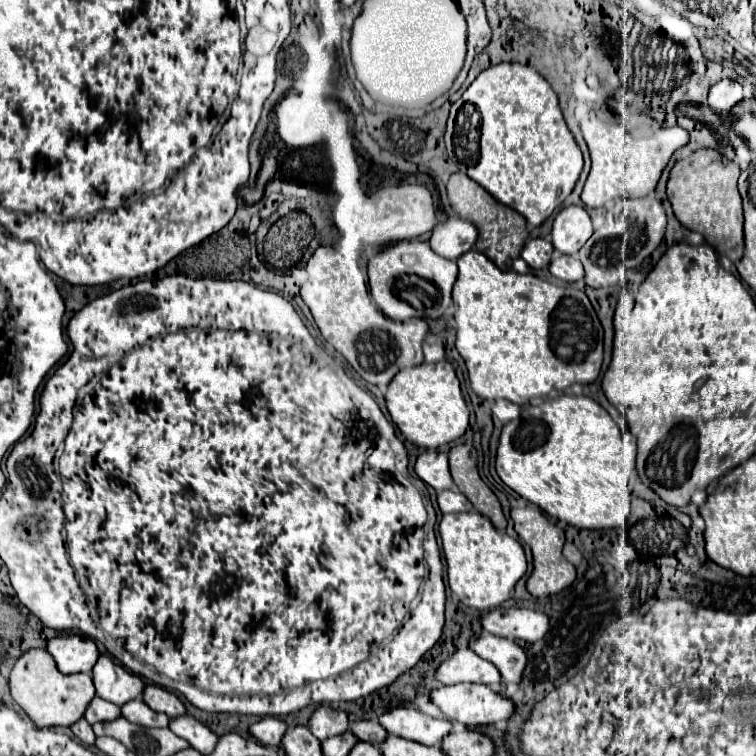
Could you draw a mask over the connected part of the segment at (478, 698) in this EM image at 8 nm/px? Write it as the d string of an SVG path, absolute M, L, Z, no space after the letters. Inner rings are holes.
M452 684L452 686L438 686L430 694L432 702L448 716L450 720L462 722L466 726L478 726L478 724L496 724L506 722L514 716L516 706L510 698L504 698L502 694L494 692L488 684Z

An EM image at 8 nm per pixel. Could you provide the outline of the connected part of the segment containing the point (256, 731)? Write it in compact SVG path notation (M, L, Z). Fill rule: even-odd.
M262 718L260 722L250 726L250 732L258 742L274 748L280 746L286 730L288 730L288 724L280 718Z

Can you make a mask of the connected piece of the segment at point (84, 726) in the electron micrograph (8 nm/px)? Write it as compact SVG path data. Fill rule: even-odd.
M78 720L76 726L72 726L72 732L86 744L86 746L94 746L96 742L96 734L92 730L92 726L86 720Z

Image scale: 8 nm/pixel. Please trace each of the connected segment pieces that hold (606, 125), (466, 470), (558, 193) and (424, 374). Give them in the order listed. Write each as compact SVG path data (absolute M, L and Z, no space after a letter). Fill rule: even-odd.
M588 114L582 124L584 140L590 148L592 168L588 174L588 180L582 190L582 202L588 208L600 208L608 200L614 200L618 196L624 198L640 198L652 192L662 176L662 170L666 168L672 154L686 146L690 140L690 134L680 128L662 128L654 118L650 118L650 126L640 128L636 126L636 136L632 136L624 126L616 122L602 122L596 118L596 114Z
M458 444L448 452L448 458L450 458L452 478L458 484L460 492L464 492L464 496L468 496L468 500L474 504L474 508L482 516L490 518L490 522L498 530L504 530L506 518L502 514L502 506L500 506L498 498L494 496L494 492L482 482L478 468L476 468L476 460L472 458L470 450L464 444Z
M524 64L490 66L470 84L450 108L446 150L460 172L476 180L498 202L520 212L532 226L540 226L568 198L582 172L582 152L562 118L558 96L534 68Z
M448 360L400 370L388 386L386 408L402 436L422 448L438 448L460 438L466 432L470 418L460 380Z

